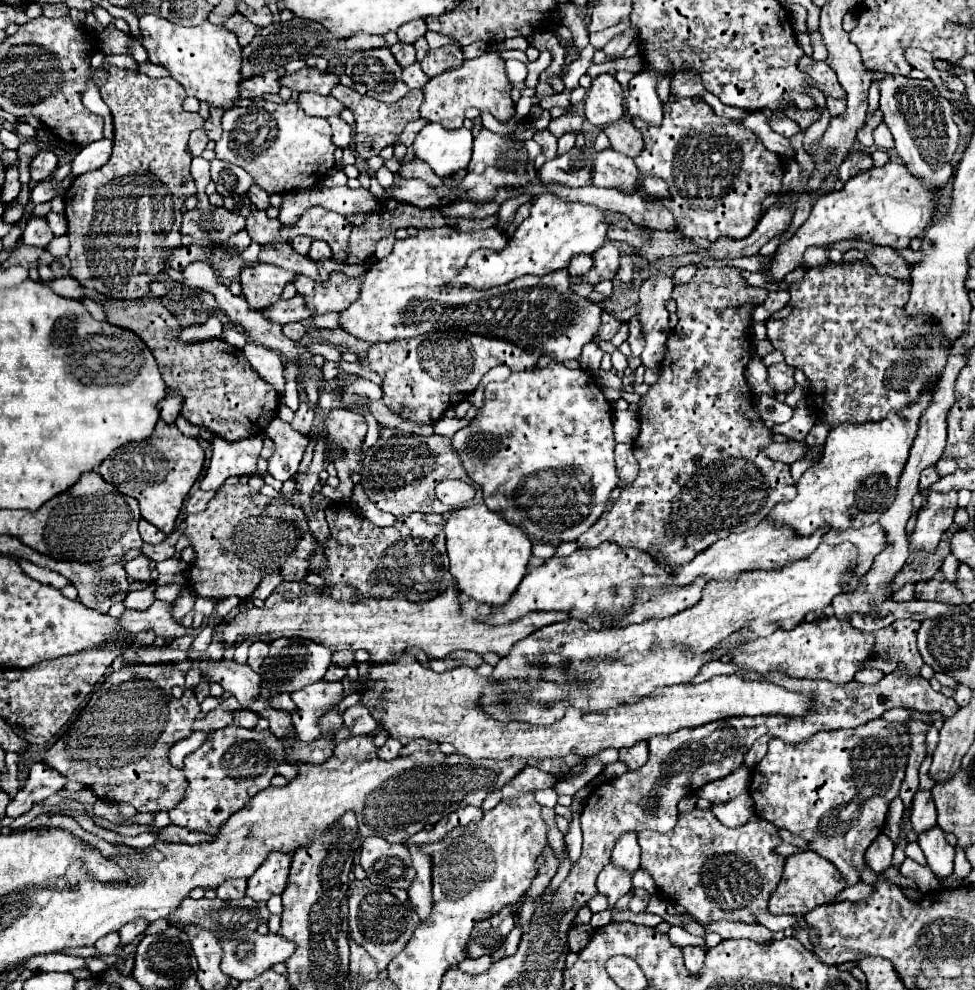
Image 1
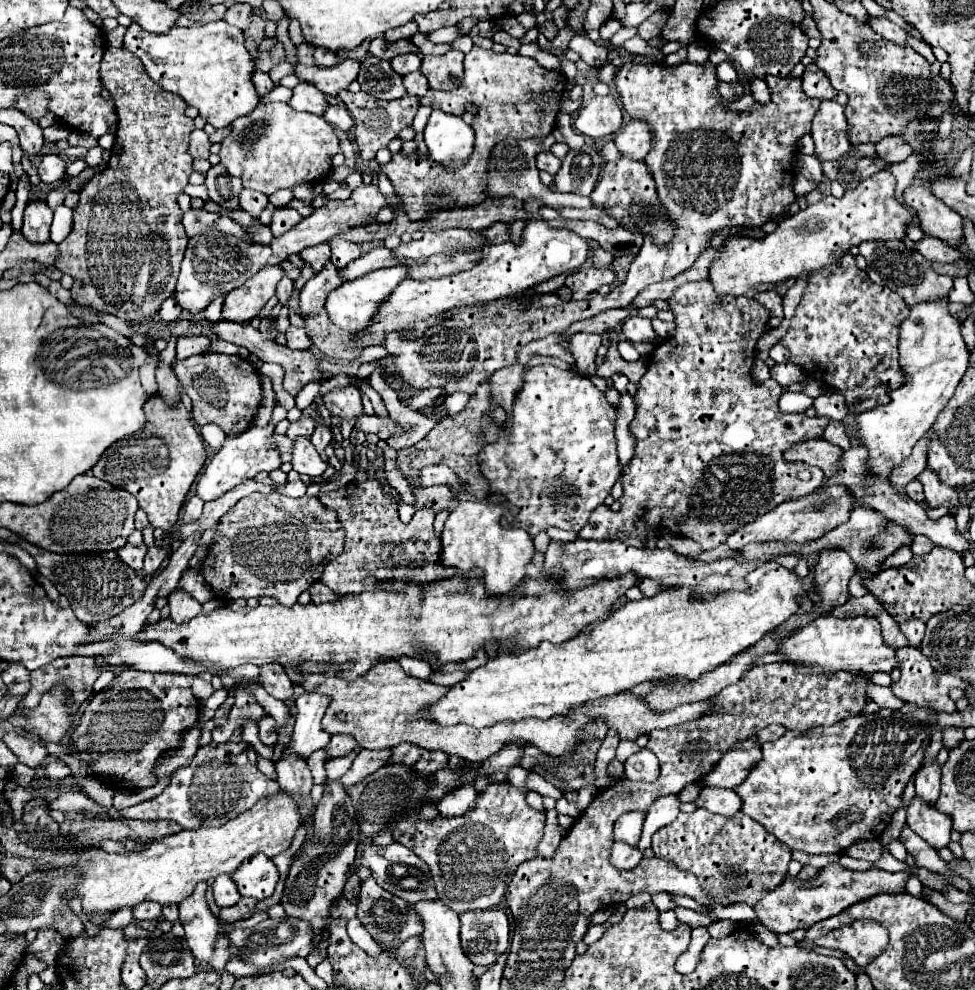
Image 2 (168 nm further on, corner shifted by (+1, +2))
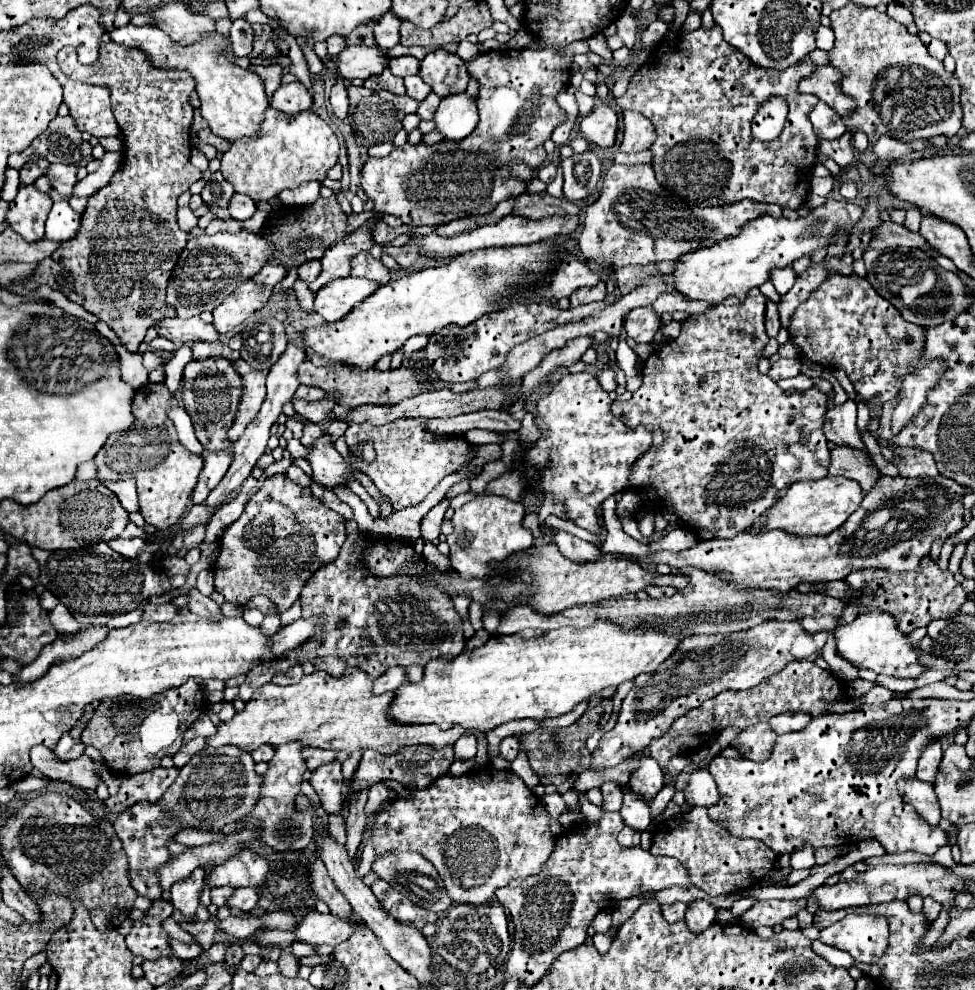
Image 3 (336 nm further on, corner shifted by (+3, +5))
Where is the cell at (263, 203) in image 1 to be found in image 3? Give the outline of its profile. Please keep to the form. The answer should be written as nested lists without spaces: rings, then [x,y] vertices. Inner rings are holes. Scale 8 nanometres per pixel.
[[[233,194],[233,198],[229,200],[229,212],[231,212],[231,218],[235,218],[235,220],[247,220],[247,218],[251,218],[253,214],[255,214],[255,202],[249,198],[249,196],[245,196],[245,194]]]

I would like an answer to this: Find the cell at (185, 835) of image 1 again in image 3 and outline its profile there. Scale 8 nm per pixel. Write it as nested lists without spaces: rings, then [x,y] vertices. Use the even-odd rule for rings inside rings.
[[[181,830],[173,840],[187,844],[187,846],[197,846],[197,844],[213,844],[221,840],[221,832],[201,832],[201,830]]]

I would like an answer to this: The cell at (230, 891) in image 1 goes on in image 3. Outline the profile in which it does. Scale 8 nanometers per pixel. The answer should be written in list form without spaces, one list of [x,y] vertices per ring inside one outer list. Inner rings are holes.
[[[223,886],[223,888],[213,888],[211,890],[211,902],[213,904],[217,904],[217,906],[225,906],[227,904],[227,898],[233,894],[233,888],[227,888],[227,886]]]

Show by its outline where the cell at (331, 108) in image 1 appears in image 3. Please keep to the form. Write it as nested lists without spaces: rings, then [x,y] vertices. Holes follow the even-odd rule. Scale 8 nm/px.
[[[291,82],[279,86],[279,90],[271,96],[271,106],[277,112],[293,116],[297,112],[309,110],[313,106],[313,98],[309,96],[307,88],[301,82]]]

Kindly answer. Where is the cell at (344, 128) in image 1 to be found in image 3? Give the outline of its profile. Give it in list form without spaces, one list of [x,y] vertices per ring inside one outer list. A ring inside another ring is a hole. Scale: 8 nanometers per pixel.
[[[337,80],[331,88],[331,106],[333,106],[333,114],[337,118],[345,118],[347,116],[347,108],[349,108],[349,98],[347,98],[347,88],[343,84],[343,80]]]

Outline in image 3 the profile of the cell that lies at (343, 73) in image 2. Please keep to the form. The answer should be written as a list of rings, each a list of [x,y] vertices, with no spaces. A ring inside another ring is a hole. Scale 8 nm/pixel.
[[[347,46],[337,56],[337,72],[345,80],[367,80],[369,76],[377,76],[379,72],[383,72],[387,64],[389,58],[383,50],[379,50],[379,46]]]

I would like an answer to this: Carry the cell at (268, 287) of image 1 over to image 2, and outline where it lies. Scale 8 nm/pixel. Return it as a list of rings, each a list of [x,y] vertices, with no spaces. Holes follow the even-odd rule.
[[[279,265],[263,267],[253,279],[249,279],[249,283],[245,283],[245,287],[239,287],[225,297],[221,317],[235,323],[251,321],[253,317],[257,317],[265,303],[275,295],[275,287],[283,273],[285,271]]]

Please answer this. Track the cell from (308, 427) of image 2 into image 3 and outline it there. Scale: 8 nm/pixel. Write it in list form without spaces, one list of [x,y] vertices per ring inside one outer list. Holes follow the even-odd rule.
[[[309,422],[309,424],[305,424],[301,444],[303,444],[303,446],[307,446],[307,448],[311,448],[311,446],[315,446],[317,438],[321,438],[321,436],[323,436],[321,426],[317,426],[317,424],[311,424],[311,422]]]

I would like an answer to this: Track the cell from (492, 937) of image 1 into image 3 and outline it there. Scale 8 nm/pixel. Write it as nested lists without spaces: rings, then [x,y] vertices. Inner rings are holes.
[[[453,904],[439,920],[437,932],[431,940],[431,948],[439,954],[451,968],[457,972],[471,972],[481,974],[489,966],[503,966],[509,954],[509,930],[507,930],[507,916],[501,906],[491,904]]]

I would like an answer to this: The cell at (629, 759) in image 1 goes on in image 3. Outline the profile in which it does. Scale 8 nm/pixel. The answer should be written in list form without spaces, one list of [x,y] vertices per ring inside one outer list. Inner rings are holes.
[[[641,756],[641,766],[629,780],[631,790],[635,794],[641,794],[645,800],[653,800],[661,792],[663,784],[663,770],[659,768],[659,764],[655,764],[655,760],[651,760],[649,756]]]

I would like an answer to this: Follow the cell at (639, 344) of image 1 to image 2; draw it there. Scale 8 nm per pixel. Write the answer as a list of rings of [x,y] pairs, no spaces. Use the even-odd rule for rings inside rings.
[[[629,317],[623,323],[623,335],[633,341],[633,343],[643,343],[643,341],[653,341],[657,337],[657,333],[651,327],[651,319],[643,319],[643,317]]]

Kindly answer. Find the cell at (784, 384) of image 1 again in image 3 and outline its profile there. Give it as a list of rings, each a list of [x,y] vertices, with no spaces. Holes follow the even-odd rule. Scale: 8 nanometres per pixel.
[[[779,358],[771,370],[769,370],[769,376],[773,380],[783,380],[783,378],[793,378],[801,374],[801,360],[789,360],[789,358]]]

